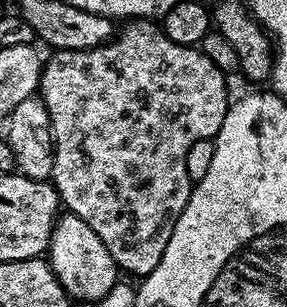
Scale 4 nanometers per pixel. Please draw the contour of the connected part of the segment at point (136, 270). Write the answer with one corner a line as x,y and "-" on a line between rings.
137,18
131,22
125,23
124,28
115,33
107,44
91,48
90,50
62,50
61,52
53,51
52,57
43,61
43,72
40,78
38,95
43,100
50,126
52,127
52,143
54,151
52,153
52,175
50,182
55,186
56,192
60,195
60,203
71,215
82,218
98,238
110,250
114,258
117,269
121,273
129,272
135,278
143,278
151,274
154,266
162,258
166,250
166,242
170,242
170,234
182,214
186,210
186,202
190,198
194,182
186,170
186,154
190,154
190,146
199,140
210,140
216,137
218,130
222,126
222,118
226,118
230,95
228,96
228,84
226,73
218,70
210,58
201,52
199,47
191,48
190,46
178,46
178,42
170,42
166,34
159,27
156,28
151,19

